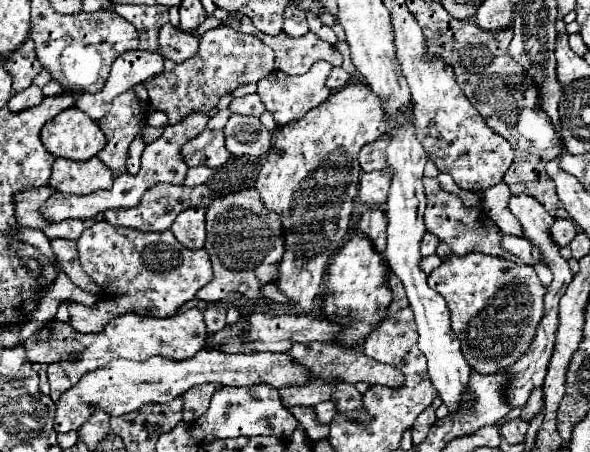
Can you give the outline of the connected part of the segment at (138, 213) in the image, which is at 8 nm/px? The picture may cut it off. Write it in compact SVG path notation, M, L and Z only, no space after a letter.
M156 184L150 192L146 192L146 196L142 198L142 202L136 208L128 208L128 210L118 210L118 212L104 212L104 220L112 226L126 226L126 228L136 228L142 232L164 232L172 226L174 218L184 212L186 208L198 208L198 206L208 206L212 202L212 192L210 188L204 186L172 186L172 184Z

